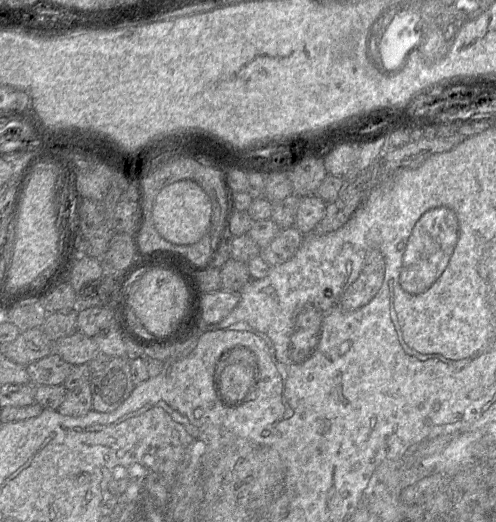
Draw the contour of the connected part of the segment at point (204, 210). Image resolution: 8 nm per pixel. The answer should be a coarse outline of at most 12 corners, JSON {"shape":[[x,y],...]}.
{"shape":[[194,181],[162,188],[152,222],[187,246],[207,232],[212,205]]}

